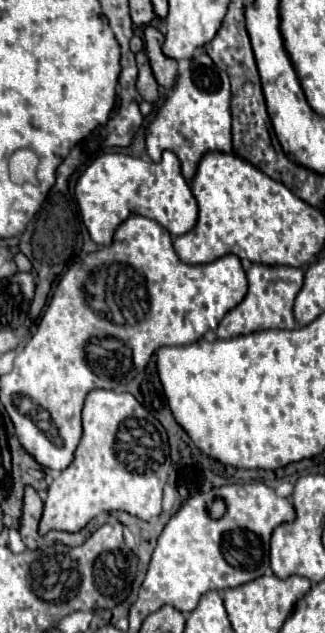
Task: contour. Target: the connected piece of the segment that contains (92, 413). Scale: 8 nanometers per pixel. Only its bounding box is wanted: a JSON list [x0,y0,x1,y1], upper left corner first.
[40,389,170,535]

